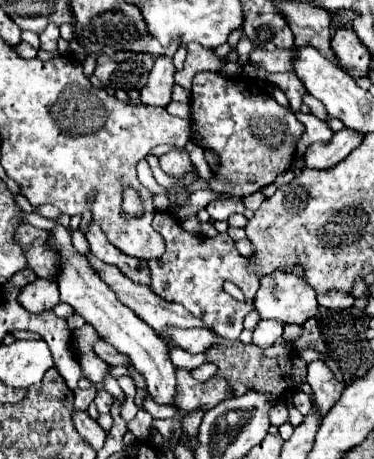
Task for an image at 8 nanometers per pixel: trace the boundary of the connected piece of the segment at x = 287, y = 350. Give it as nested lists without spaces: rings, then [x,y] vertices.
[[[310,319],[306,321],[306,325],[302,327],[302,333],[298,339],[284,339],[284,337],[278,337],[274,347],[270,347],[268,351],[266,349],[260,349],[256,345],[244,345],[242,341],[230,341],[230,339],[224,339],[224,337],[218,337],[216,335],[216,343],[212,347],[206,349],[206,361],[208,363],[214,363],[218,367],[216,371],[216,377],[224,379],[230,389],[234,391],[232,395],[238,397],[238,395],[244,395],[246,391],[258,391],[258,393],[270,393],[274,397],[288,397],[296,391],[296,387],[300,383],[304,383],[306,379],[306,367],[308,363],[300,357],[300,351],[302,349],[314,349],[314,351],[320,351],[324,355],[326,353],[326,343],[322,339],[322,333],[320,333],[320,327],[318,327],[318,321],[316,319]]]

